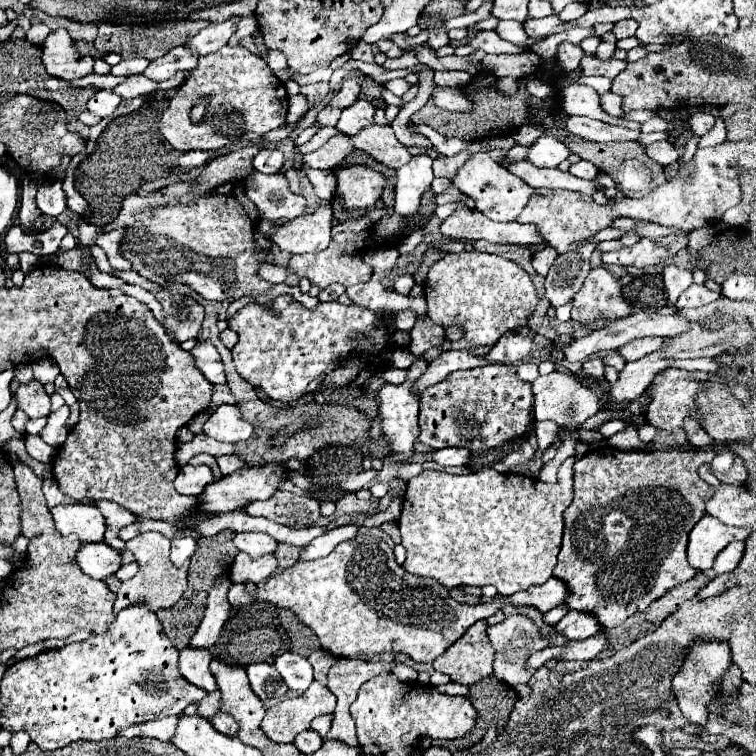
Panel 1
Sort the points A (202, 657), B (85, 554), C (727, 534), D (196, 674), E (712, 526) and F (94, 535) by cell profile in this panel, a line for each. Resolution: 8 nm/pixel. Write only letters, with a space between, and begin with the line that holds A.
A D
B
C E
F

